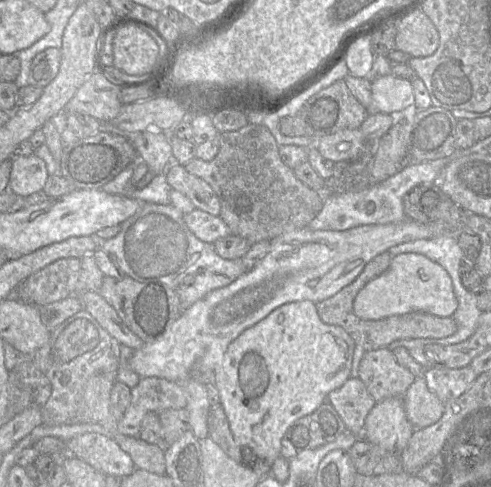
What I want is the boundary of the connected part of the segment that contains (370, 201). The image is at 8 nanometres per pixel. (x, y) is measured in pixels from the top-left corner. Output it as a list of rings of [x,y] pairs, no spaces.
[[[442,158],[409,165],[382,182],[355,192],[333,193],[324,196],[323,207],[310,227],[315,230],[344,231],[362,225],[397,223],[406,219],[403,197],[421,185],[437,185],[441,171],[452,158]]]

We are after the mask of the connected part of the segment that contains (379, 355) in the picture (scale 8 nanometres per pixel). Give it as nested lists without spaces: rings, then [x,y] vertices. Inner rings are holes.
[[[387,347],[366,351],[358,375],[376,403],[392,397],[403,398],[415,380],[415,376],[395,360]]]

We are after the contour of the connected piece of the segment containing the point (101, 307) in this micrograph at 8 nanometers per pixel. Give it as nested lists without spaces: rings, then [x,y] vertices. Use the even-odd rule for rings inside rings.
[[[84,292],[79,295],[83,309],[89,312],[113,338],[133,351],[145,342],[135,335],[120,319],[115,309],[98,292]]]

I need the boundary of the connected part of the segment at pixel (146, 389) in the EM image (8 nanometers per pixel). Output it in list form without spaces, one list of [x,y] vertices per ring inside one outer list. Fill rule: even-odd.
[[[159,377],[141,378],[131,389],[131,401],[117,423],[118,431],[126,436],[138,437],[147,413],[159,414],[166,409],[184,409],[186,406],[186,393],[180,384]]]

